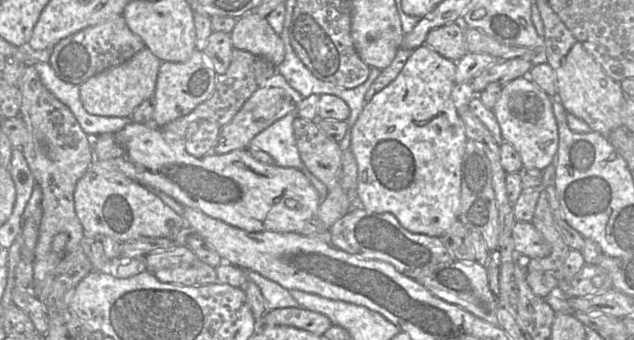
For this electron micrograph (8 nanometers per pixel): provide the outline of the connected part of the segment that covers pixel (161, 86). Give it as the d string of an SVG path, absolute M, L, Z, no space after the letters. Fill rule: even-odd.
M195 49L185 62L162 62L155 91L150 99L154 108L152 123L160 128L190 113L211 96L217 77L218 74L215 72L210 58L202 50Z

